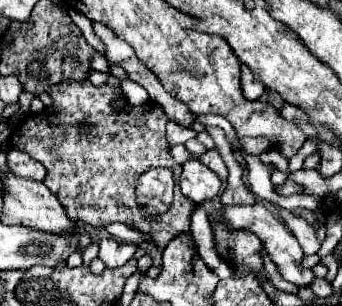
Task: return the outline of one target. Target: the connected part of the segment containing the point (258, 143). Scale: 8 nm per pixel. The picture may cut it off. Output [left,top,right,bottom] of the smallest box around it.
[241,139,271,155]

